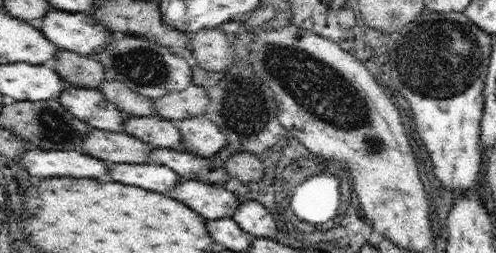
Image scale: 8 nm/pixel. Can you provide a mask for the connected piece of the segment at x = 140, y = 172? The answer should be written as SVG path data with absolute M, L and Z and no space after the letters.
M118 163L118 165L110 165L108 171L114 181L126 183L126 185L136 185L136 187L142 187L148 191L168 193L178 183L178 175L174 171L170 171L170 167L164 167L164 165Z

